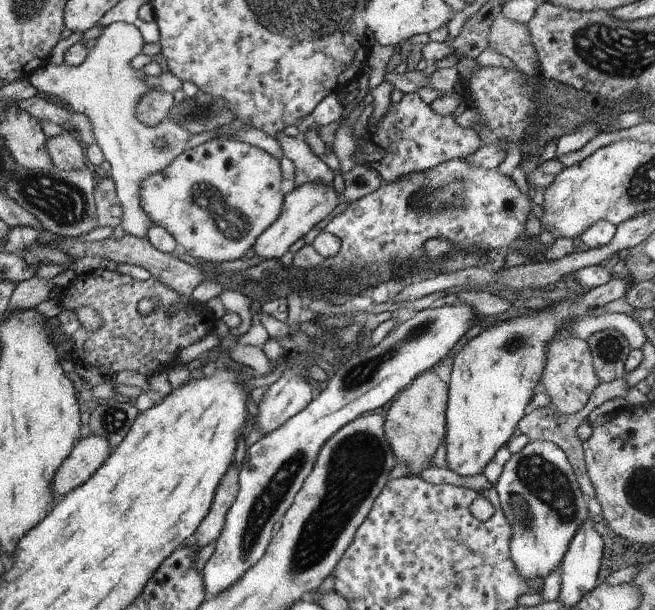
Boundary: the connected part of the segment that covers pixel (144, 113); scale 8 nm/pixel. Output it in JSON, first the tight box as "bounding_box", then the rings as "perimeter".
{"bounding_box":[134,87,176,127],"perimeter":[[[157,87],[146,89],[145,96],[141,96],[141,100],[137,100],[134,115],[141,124],[153,127],[167,117],[169,108],[176,98],[176,95]]]}

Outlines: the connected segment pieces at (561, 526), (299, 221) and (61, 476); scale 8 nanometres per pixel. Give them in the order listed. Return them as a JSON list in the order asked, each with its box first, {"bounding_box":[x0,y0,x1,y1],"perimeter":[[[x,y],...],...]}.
[{"bounding_box":[492,440,591,580],"perimeter":[[[549,440],[529,441],[521,450],[510,454],[503,464],[501,473],[492,485],[498,495],[505,520],[511,524],[509,540],[509,558],[521,578],[539,578],[543,580],[549,570],[555,570],[563,560],[563,554],[577,532],[579,526],[591,518],[587,511],[585,496],[582,494],[577,478],[571,470],[563,450]]]},{"bounding_box":[251,180,343,259],"perimeter":[[[321,180],[317,182],[305,182],[301,186],[294,186],[283,199],[283,206],[279,216],[275,218],[275,222],[265,232],[261,232],[257,236],[257,240],[253,242],[251,250],[255,252],[259,258],[279,259],[289,246],[296,240],[299,240],[306,232],[309,232],[315,224],[323,220],[338,204],[341,204],[343,198],[336,194],[333,182],[329,184],[321,184]]]},{"bounding_box":[51,435,109,502],"perimeter":[[[89,435],[76,442],[51,480],[51,490],[56,502],[67,492],[89,480],[93,472],[105,462],[109,453],[109,444],[103,436]]]}]

